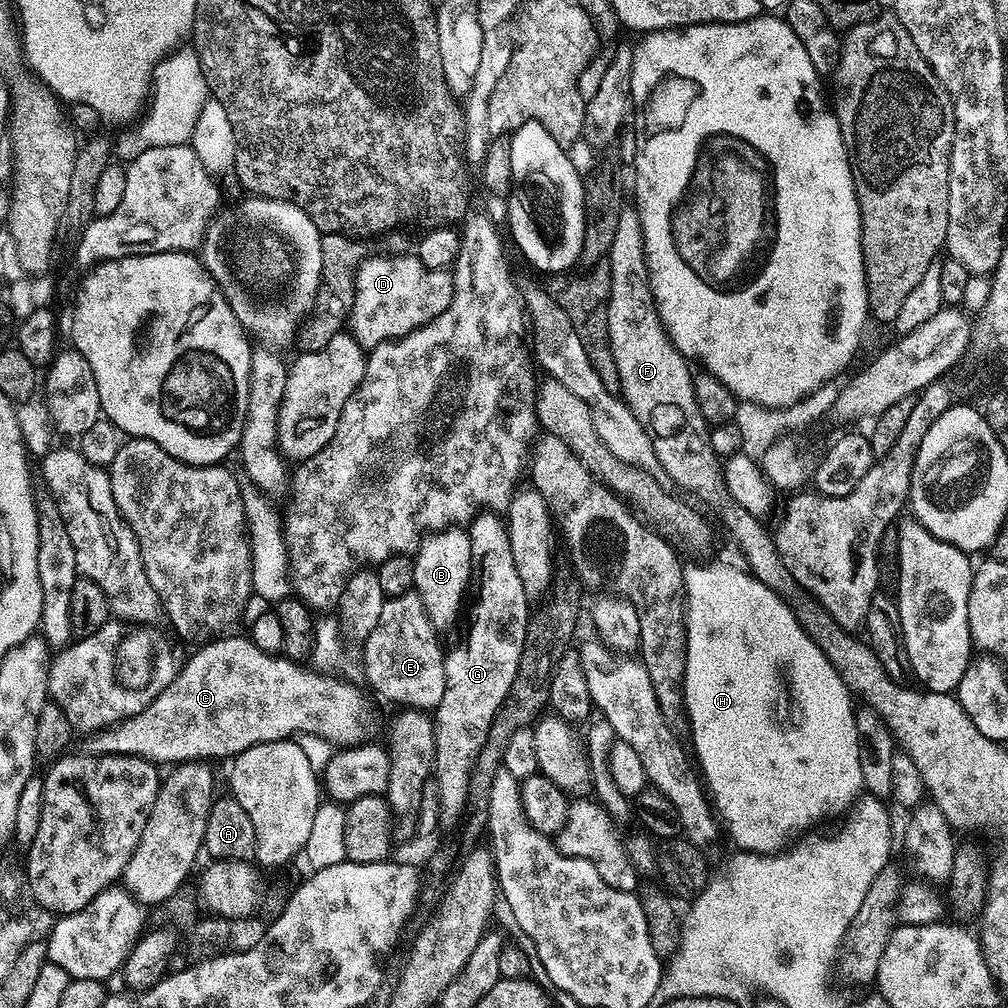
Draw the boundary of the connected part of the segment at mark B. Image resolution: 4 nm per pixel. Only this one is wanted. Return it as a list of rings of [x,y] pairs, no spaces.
[[[455,527],[429,535],[414,554],[412,565],[414,591],[420,595],[428,617],[433,622],[456,620],[459,616],[461,619],[462,605],[465,603],[472,578],[472,555],[467,531]]]

